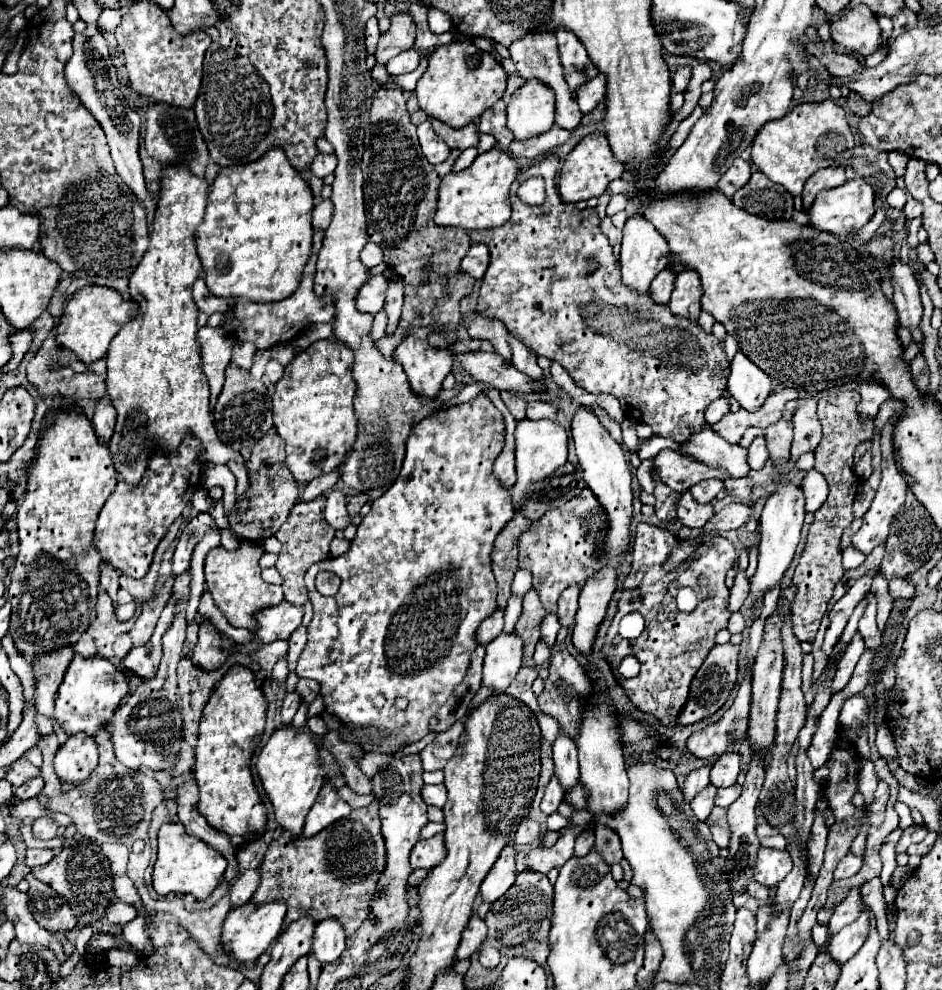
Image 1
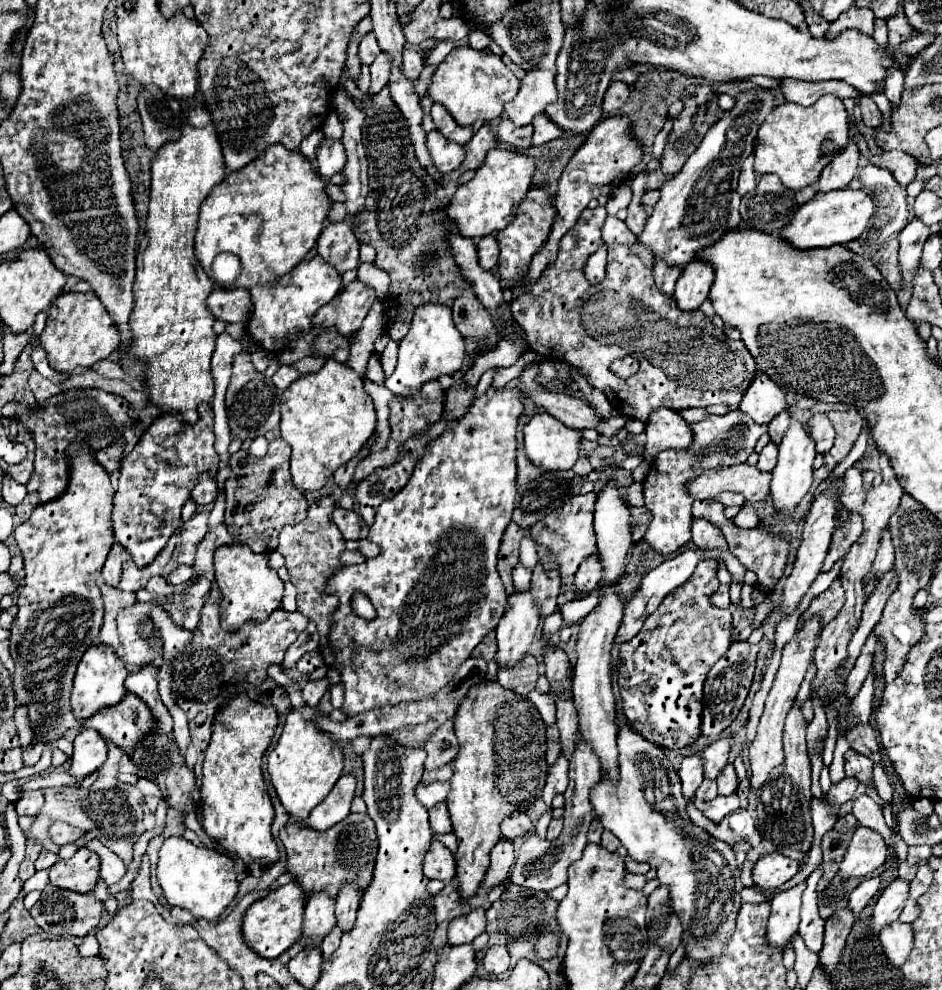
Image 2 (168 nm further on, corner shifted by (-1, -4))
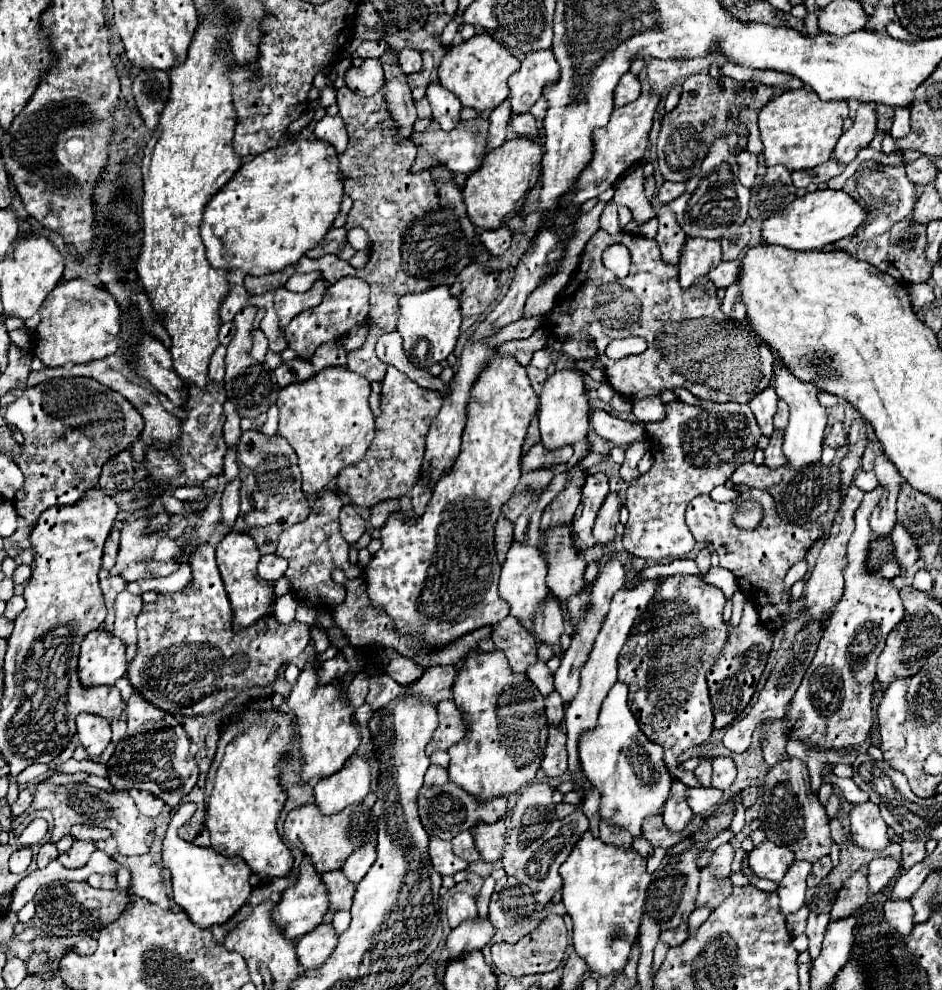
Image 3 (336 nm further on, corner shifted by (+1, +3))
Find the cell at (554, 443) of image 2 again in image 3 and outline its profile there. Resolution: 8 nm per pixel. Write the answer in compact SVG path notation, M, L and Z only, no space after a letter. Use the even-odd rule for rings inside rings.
M561 370L549 376L539 396L539 430L541 444L547 450L557 450L563 446L573 446L587 438L589 420L587 420L589 400L585 396L583 376L577 370Z

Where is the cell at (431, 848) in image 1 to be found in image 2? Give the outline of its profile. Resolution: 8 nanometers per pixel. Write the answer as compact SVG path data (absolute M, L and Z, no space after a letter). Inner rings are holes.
M433 839L431 849L427 851L427 857L423 861L423 873L425 873L425 877L449 883L455 877L455 867L457 865L455 865L453 853L445 845L441 845L439 841Z

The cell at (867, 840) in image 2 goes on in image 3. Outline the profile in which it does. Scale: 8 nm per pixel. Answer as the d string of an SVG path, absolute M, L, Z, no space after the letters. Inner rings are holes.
M873 802L857 804L849 812L849 820L851 820L851 838L855 846L863 850L875 850L875 852L881 852L887 848L889 826L881 818L877 804Z

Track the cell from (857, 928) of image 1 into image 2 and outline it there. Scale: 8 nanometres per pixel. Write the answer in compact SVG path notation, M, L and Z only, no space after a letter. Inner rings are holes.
M897 877L877 899L877 905L869 923L871 933L877 935L885 923L897 921L907 899L909 899L909 881Z

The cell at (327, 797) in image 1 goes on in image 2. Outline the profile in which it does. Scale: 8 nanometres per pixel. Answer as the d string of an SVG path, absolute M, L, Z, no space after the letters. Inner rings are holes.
M341 775L331 793L309 813L307 823L317 831L325 831L343 821L351 813L349 809L355 797L355 789L357 779L353 775Z

